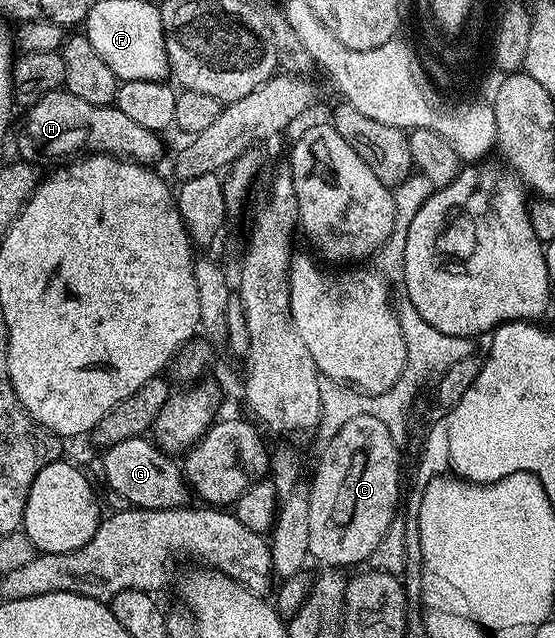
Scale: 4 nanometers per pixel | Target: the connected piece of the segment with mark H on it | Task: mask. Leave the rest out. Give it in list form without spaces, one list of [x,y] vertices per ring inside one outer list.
[[[59,89],[48,93],[36,101],[25,112],[26,124],[22,127],[22,147],[35,160],[38,159],[66,159],[62,161],[74,161],[86,156],[113,156],[115,159],[125,159],[134,164],[154,165],[154,162],[162,155],[163,136],[152,129],[143,129],[136,121],[131,121],[125,113],[120,113],[116,106],[100,107],[88,105],[88,101],[76,97],[70,91]]]

